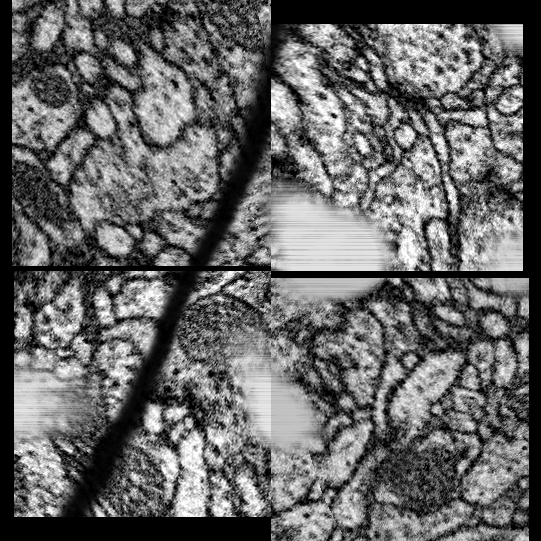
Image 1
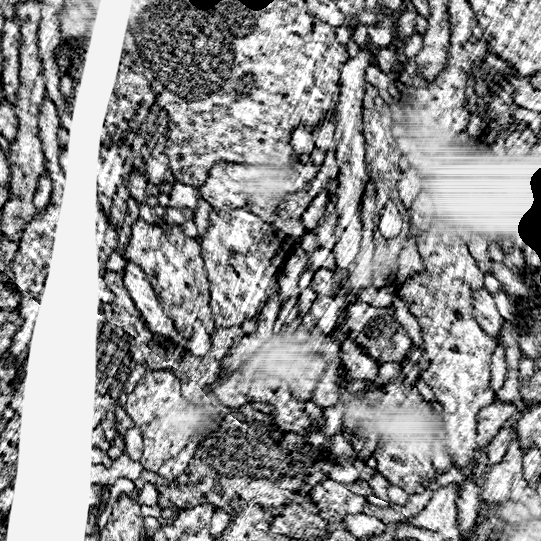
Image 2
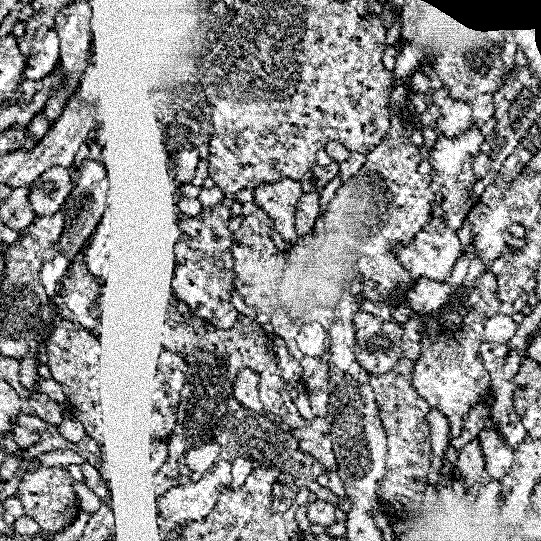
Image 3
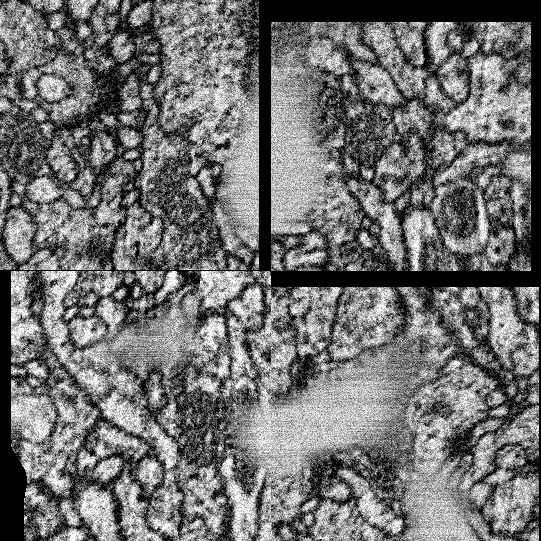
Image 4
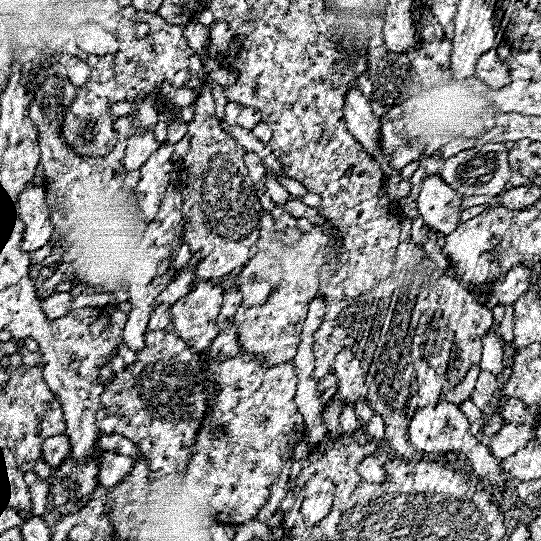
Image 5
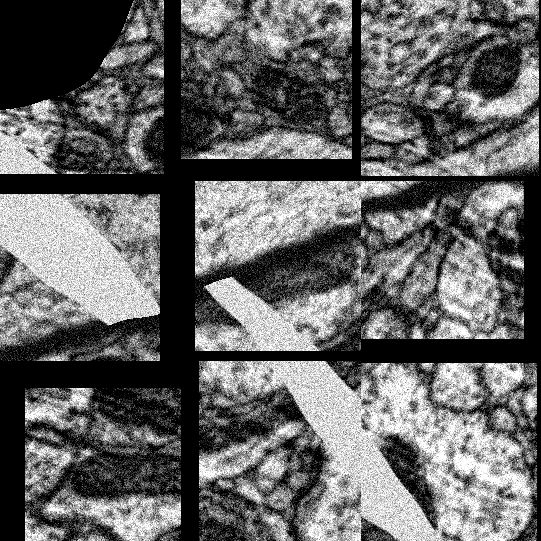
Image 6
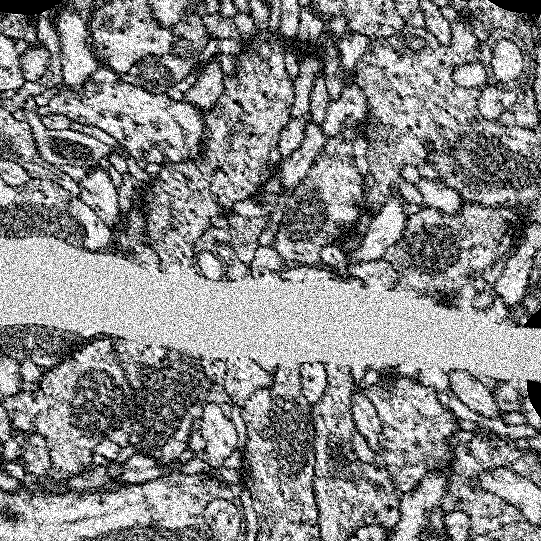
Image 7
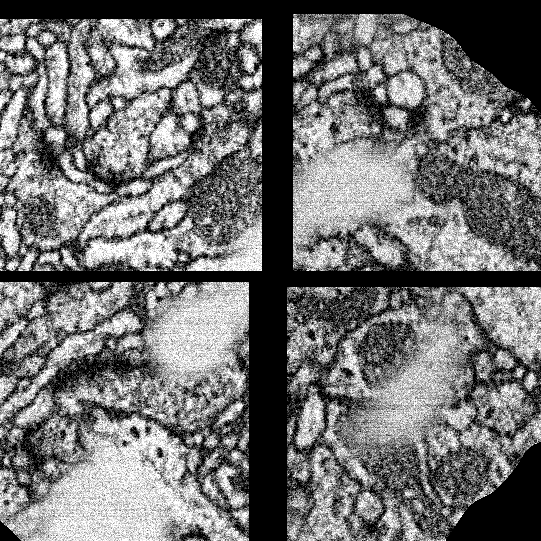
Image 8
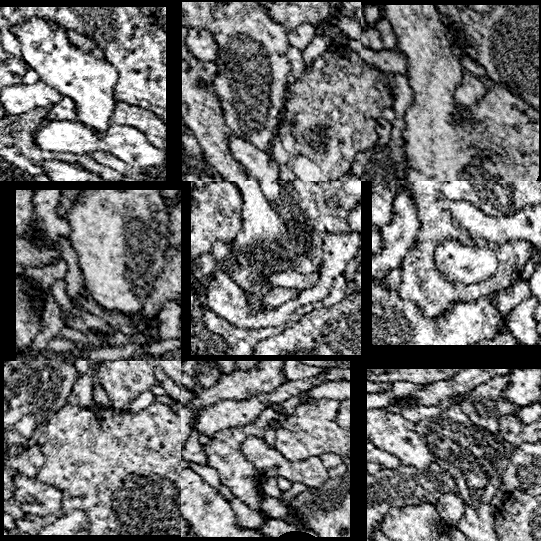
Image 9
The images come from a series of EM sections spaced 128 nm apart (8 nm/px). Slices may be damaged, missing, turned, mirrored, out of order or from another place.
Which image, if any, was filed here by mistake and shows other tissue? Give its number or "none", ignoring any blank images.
6

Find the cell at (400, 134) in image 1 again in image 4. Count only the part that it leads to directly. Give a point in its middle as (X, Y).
(134, 244)

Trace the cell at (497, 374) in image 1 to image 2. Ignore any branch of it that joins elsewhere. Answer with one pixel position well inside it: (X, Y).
(533, 458)

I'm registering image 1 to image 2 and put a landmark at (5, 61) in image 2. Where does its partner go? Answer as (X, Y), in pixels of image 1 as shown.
(97, 18)

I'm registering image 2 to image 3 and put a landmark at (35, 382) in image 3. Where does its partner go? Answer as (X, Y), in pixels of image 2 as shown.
(114, 427)

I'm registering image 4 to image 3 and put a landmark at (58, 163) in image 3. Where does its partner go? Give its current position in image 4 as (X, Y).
(446, 181)

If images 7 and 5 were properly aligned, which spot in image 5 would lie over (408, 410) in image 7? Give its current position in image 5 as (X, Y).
(95, 327)

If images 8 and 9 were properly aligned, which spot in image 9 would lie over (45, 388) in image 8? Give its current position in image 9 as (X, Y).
(115, 352)

